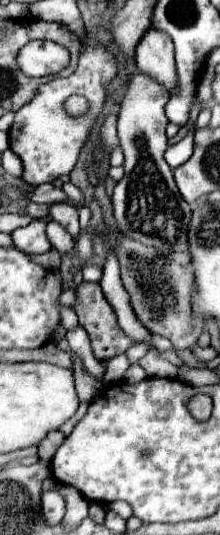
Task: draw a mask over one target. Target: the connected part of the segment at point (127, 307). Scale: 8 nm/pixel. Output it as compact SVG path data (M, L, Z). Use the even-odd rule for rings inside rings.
M108 248L108 258L106 258L106 264L104 264L104 276L102 276L100 286L106 294L106 300L112 304L124 332L130 334L130 338L136 338L138 342L150 344L150 348L154 348L152 340L150 340L150 332L146 332L146 328L138 322L138 318L132 310L130 296L124 290L122 280L120 280L120 264L118 264L116 252L112 248Z

